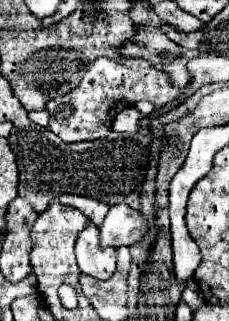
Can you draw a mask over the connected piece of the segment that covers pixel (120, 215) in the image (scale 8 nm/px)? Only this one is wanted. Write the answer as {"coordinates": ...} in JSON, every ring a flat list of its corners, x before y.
{"coordinates":[[113,205,101,227,101,243,105,247,131,247,139,243,149,231,143,215,129,205]]}

